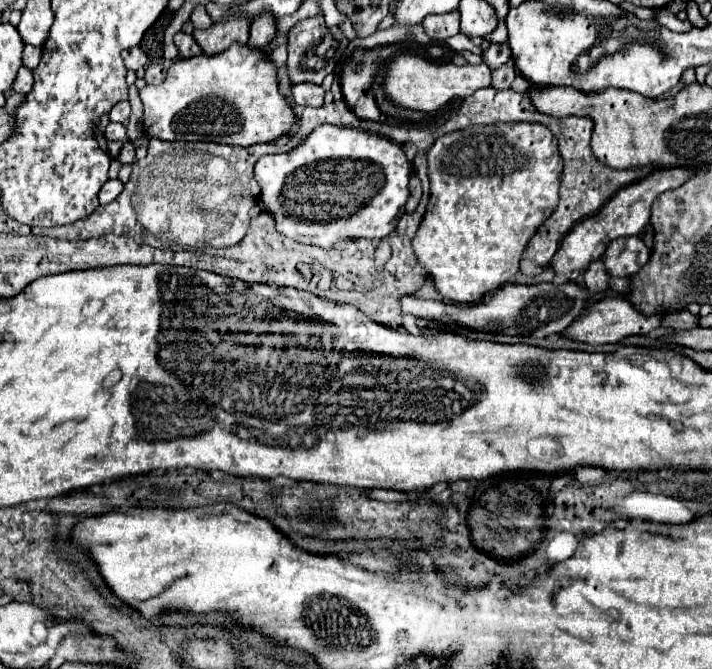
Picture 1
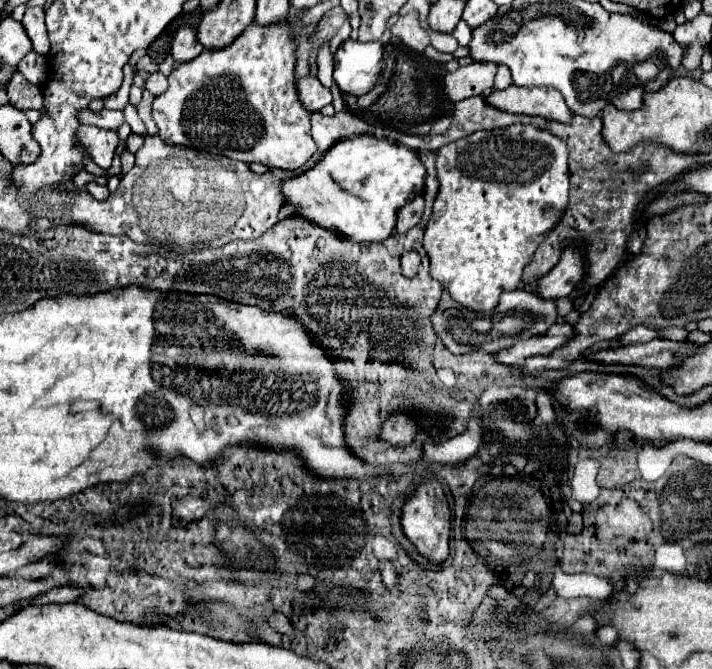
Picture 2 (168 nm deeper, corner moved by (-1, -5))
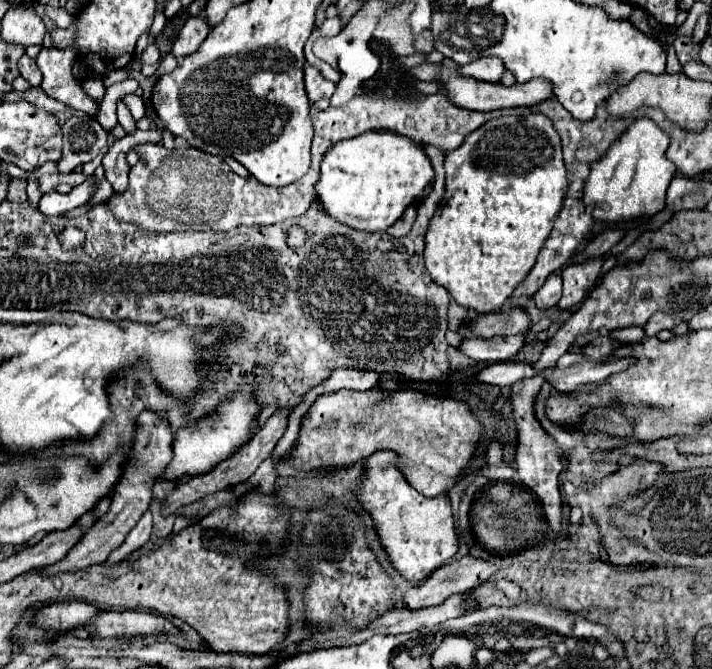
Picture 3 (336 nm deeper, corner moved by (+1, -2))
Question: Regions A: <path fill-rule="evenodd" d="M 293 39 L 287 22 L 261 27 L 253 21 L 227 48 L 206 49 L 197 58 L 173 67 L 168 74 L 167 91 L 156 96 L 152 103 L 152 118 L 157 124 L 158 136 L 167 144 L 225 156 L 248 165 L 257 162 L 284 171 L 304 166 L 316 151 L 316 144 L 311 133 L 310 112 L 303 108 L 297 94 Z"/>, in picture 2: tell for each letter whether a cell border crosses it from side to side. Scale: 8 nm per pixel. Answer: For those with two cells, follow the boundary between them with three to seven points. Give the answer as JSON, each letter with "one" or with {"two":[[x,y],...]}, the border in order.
{"A":"one"}

